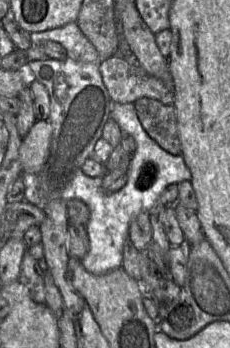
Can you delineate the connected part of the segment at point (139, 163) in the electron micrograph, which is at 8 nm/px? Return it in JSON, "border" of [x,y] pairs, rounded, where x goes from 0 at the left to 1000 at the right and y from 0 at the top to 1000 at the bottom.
{"border":[[[487,293],[487,339],[513,353],[539,388],[570,388],[591,405],[591,434],[557,483],[548,529],[509,552],[470,555],[448,543],[448,509],[391,509],[357,491],[339,491],[309,526],[270,549],[274,575],[343,572],[387,598],[387,629],[374,647],[383,672],[383,724],[357,744],[370,773],[413,790],[457,787],[526,767],[539,730],[539,704],[561,684],[561,655],[574,635],[630,606],[648,606],[691,578],[709,549],[743,529],[796,520],[830,520],[835,500],[791,445],[748,445],[717,434],[670,399],[661,399],[617,362],[583,296]]]}

